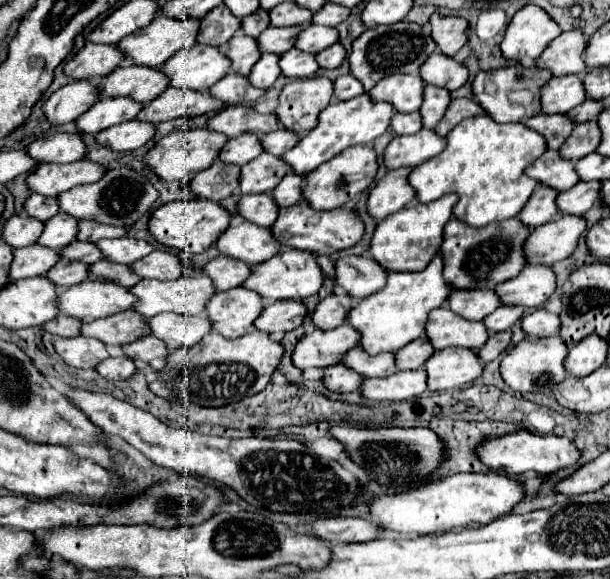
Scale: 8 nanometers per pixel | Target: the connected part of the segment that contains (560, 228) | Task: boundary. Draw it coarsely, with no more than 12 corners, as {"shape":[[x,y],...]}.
{"shape":[[560,213],[528,237],[528,263],[568,259],[586,219]]}

